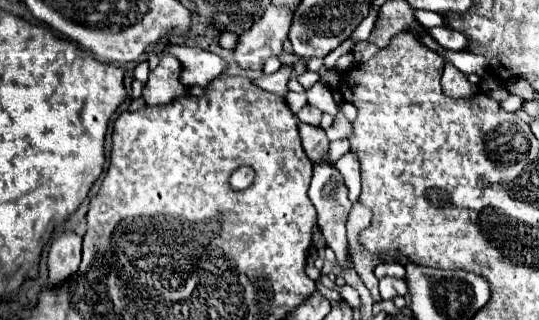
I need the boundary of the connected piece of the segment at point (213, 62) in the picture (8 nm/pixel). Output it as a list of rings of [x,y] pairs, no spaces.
[[[168,44],[164,48],[166,54],[172,54],[182,64],[180,82],[184,86],[206,86],[216,76],[220,76],[226,70],[226,60],[222,60],[218,54],[212,54],[208,50],[202,50],[198,46],[174,46]]]

